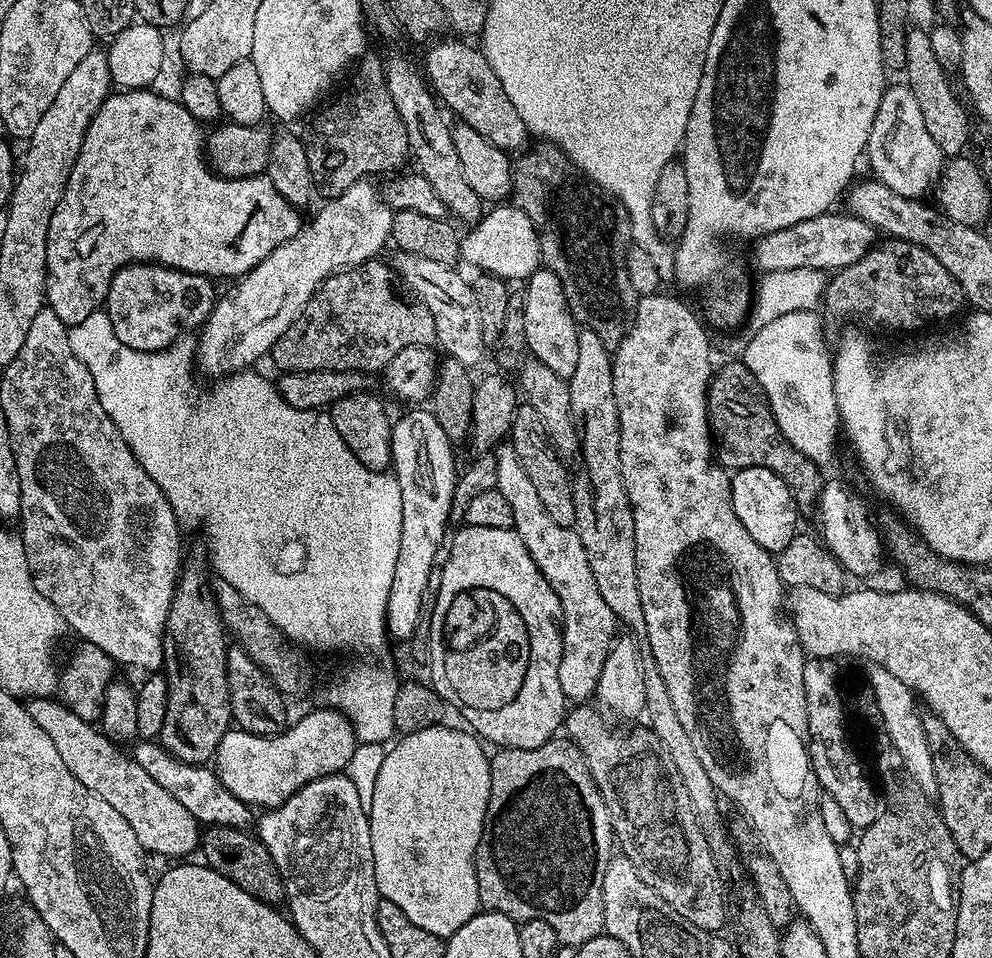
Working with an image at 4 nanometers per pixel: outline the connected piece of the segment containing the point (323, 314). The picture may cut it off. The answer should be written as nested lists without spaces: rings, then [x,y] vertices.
[[[371,259],[336,272],[317,289],[301,316],[270,351],[270,359],[281,368],[281,373],[314,370],[379,373],[406,346],[437,343],[434,314],[424,304],[413,302],[407,295],[400,296],[398,277],[391,263],[383,264],[381,260]]]

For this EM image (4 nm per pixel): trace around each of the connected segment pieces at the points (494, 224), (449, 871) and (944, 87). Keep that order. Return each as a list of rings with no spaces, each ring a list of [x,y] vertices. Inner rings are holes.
[[[500,202],[483,213],[483,216],[471,225],[472,228],[468,233],[463,233],[460,242],[460,260],[463,263],[473,264],[474,267],[480,268],[481,273],[490,276],[499,276],[505,282],[512,280],[527,281],[529,276],[535,274],[536,269],[541,267],[540,258],[540,233],[532,225],[532,219],[520,208],[513,206],[508,202]]]
[[[441,726],[409,732],[401,735],[400,741],[397,739],[388,748],[386,758],[382,762],[382,770],[378,770],[378,782],[374,782],[374,798],[368,808],[370,842],[374,850],[376,891],[383,899],[394,902],[394,906],[400,907],[402,914],[406,914],[406,918],[410,918],[410,922],[414,922],[414,926],[422,926],[422,930],[430,930],[430,934],[441,938],[453,936],[458,929],[466,926],[466,922],[470,922],[472,916],[481,911],[478,882],[476,881],[476,848],[480,845],[480,835],[484,829],[484,819],[490,798],[490,766],[488,765],[490,756],[487,751],[484,753],[485,745],[471,731],[459,732],[456,728],[448,727]]]
[[[909,27],[906,38],[906,66],[902,70],[906,85],[918,100],[919,109],[922,110],[923,121],[930,132],[934,142],[938,144],[945,157],[959,156],[965,151],[968,144],[968,135],[972,128],[968,125],[968,112],[965,101],[956,97],[952,84],[948,81],[949,73],[938,62],[934,49],[930,47],[930,38],[925,29]],[[964,104],[965,108],[964,109]]]

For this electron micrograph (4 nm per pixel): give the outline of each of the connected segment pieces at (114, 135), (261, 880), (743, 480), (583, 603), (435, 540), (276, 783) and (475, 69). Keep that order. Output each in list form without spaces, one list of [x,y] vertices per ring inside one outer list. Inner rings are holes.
[[[134,88],[131,90],[116,90],[104,99],[98,114],[90,122],[86,130],[86,138],[82,142],[82,150],[70,170],[70,178],[66,182],[66,190],[50,218],[50,230],[46,238],[46,297],[47,307],[51,308],[58,318],[66,325],[78,323],[82,318],[91,316],[107,301],[108,287],[119,268],[127,264],[164,264],[168,268],[177,268],[183,272],[196,272],[200,276],[217,278],[216,276],[232,276],[241,278],[252,268],[258,266],[276,247],[294,238],[301,230],[301,213],[292,204],[284,200],[268,181],[267,175],[251,176],[241,180],[228,180],[226,177],[214,174],[206,159],[206,132],[200,121],[194,119],[190,110],[181,106],[179,99],[159,96],[156,90]]]
[[[207,827],[201,835],[200,852],[208,867],[229,878],[236,886],[258,898],[264,904],[281,905],[284,899],[284,883],[274,866],[270,852],[259,837],[252,835],[245,829],[232,827]]]
[[[762,466],[735,469],[731,478],[734,514],[738,514],[738,522],[746,526],[750,538],[754,538],[754,542],[758,542],[758,546],[762,546],[767,552],[779,554],[786,550],[786,546],[790,546],[790,542],[798,534],[798,509],[788,483],[774,474],[774,470],[766,470]]]
[[[510,442],[501,443],[494,455],[495,488],[500,491],[502,498],[506,498],[506,502],[510,502],[510,510],[514,510],[516,533],[522,538],[526,550],[532,552],[534,562],[560,599],[564,645],[562,662],[558,666],[558,682],[562,682],[562,694],[565,701],[576,706],[583,705],[595,697],[598,678],[602,678],[602,666],[606,666],[606,658],[618,636],[617,618],[602,599],[598,582],[594,582],[581,533],[566,526],[558,526],[558,522],[554,522],[550,514],[546,514],[546,506],[542,506],[536,489],[530,483],[526,470],[522,470],[522,462],[518,462],[518,454]]]
[[[408,410],[401,420],[397,419],[392,426],[392,462],[394,475],[402,490],[402,542],[398,542],[398,566],[394,566],[394,582],[390,582],[390,598],[388,599],[388,634],[393,641],[411,641],[421,627],[420,616],[424,612],[422,594],[426,594],[426,582],[430,578],[430,570],[437,567],[438,557],[446,544],[448,519],[454,516],[452,499],[456,490],[456,456],[452,453],[453,441],[448,439],[446,430],[438,426],[438,418],[431,410]]]
[[[325,706],[304,715],[275,736],[259,736],[235,726],[229,728],[222,742],[218,742],[214,771],[234,798],[242,798],[253,809],[267,810],[286,802],[286,798],[310,781],[343,773],[357,743],[356,732],[347,716],[339,709]]]
[[[452,39],[456,40],[438,41],[424,56],[422,72],[438,97],[439,103],[446,106],[453,117],[460,116],[456,118],[478,130],[478,134],[482,134],[486,142],[498,146],[504,152],[516,154],[527,149],[530,144],[528,141],[530,133],[522,122],[518,109],[514,107],[514,102],[510,102],[506,90],[502,90],[502,82],[498,82],[494,66],[490,66],[490,62],[479,47],[471,48],[468,45],[471,43],[463,39]]]

